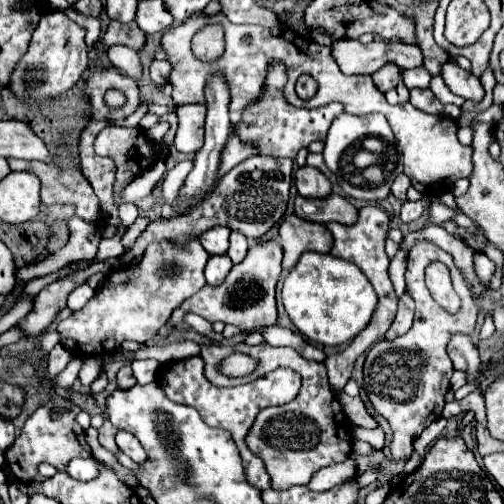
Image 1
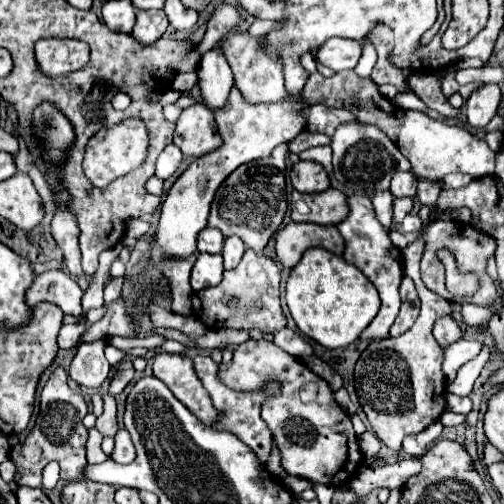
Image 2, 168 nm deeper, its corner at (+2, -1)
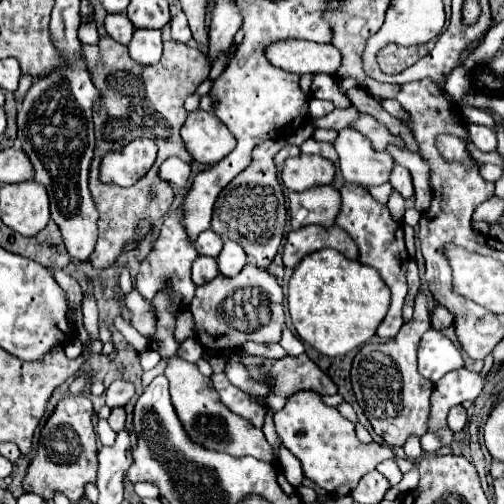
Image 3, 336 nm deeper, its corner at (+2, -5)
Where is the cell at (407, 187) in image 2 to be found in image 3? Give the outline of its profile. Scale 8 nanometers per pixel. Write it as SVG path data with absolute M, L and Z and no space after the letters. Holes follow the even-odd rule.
M394 166L392 174L390 174L390 184L396 192L402 194L402 198L412 198L414 196L414 184L412 184L412 176L406 168L402 166Z

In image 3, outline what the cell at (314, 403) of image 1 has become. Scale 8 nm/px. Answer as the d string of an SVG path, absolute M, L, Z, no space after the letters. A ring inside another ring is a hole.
M300 390L294 392L282 410L274 412L274 424L276 432L282 438L282 444L300 460L304 476L322 486L328 494L336 496L342 492L342 496L350 494L358 480L376 468L386 458L394 458L392 448L382 444L362 444L356 438L354 424L340 416L340 412L328 404L324 404L322 396L314 390Z

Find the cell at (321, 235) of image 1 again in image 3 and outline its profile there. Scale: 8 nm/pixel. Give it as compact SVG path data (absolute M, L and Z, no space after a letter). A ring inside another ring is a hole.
M304 226L300 230L292 230L286 238L284 244L284 252L282 252L282 260L286 268L294 268L298 266L298 262L322 248L334 248L340 254L344 254L346 258L354 260L358 258L358 248L356 242L338 226Z

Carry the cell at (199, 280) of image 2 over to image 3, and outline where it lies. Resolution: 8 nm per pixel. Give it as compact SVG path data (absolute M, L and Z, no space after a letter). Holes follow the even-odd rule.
M198 256L192 264L192 280L196 286L204 286L218 276L218 262L210 256Z

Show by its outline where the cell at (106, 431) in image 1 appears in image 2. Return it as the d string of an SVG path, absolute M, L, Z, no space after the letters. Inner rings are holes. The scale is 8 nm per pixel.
M104 396L104 411L102 416L96 420L96 430L102 436L114 436L118 432L118 420L116 420L116 400L114 396Z

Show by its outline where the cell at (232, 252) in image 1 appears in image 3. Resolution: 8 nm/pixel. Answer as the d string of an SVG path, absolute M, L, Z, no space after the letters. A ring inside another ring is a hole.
M224 240L224 248L218 256L220 274L222 276L234 276L242 270L244 264L246 264L246 252L242 250L242 246L238 246L238 242Z

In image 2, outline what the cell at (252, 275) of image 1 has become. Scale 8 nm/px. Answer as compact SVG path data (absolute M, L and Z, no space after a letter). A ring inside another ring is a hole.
M246 250L240 264L234 270L224 272L224 278L218 286L210 286L194 294L192 310L194 314L212 328L228 326L238 330L262 330L278 332L286 326L286 316L280 308L280 268L274 260L254 250Z

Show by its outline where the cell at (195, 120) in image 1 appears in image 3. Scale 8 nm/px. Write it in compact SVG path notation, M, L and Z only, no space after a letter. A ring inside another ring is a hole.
M194 110L188 114L180 136L192 158L208 166L220 162L236 146L230 130L218 118L214 118L214 114L204 110Z

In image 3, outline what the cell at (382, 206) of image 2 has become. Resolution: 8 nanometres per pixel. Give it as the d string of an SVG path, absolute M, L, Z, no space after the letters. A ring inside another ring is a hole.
M390 184L372 186L372 188L368 188L368 192L372 194L372 198L374 198L376 202L380 202L380 204L386 204L386 202L388 202L388 198L390 198L390 194L392 194L392 186L390 186Z

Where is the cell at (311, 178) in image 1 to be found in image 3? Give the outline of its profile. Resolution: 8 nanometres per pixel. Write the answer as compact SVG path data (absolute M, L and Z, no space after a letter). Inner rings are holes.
M300 154L296 158L288 158L282 166L282 182L288 190L304 192L314 186L332 184L334 180L334 164L326 162L326 158Z

